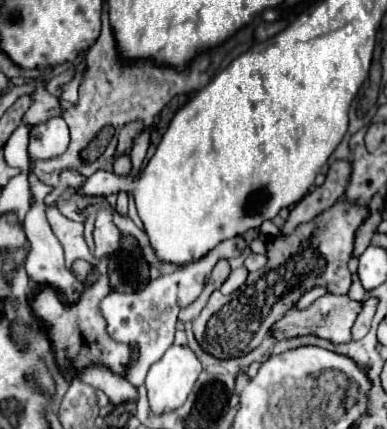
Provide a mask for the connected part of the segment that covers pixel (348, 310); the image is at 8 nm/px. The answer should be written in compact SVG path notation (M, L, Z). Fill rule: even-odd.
M327 293L319 299L315 299L315 303L307 309L289 309L283 313L283 317L279 321L275 321L271 325L271 337L275 337L277 341L283 339L293 339L293 337L303 337L303 335L315 335L315 337L323 337L329 339L331 343L339 345L339 343L349 343L351 341L351 325L355 323L355 317L361 311L361 303L359 301L351 301L347 295L333 295Z

